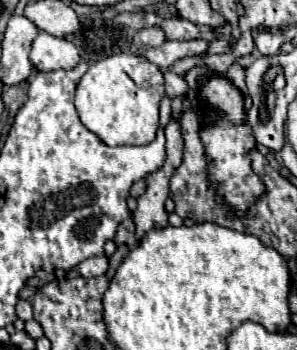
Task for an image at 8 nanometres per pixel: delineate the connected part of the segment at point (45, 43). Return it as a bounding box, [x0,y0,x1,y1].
[30,32,80,72]

